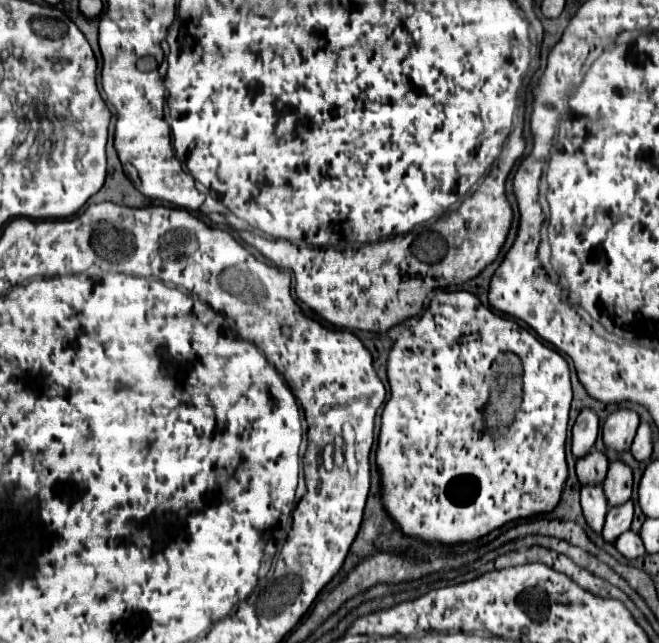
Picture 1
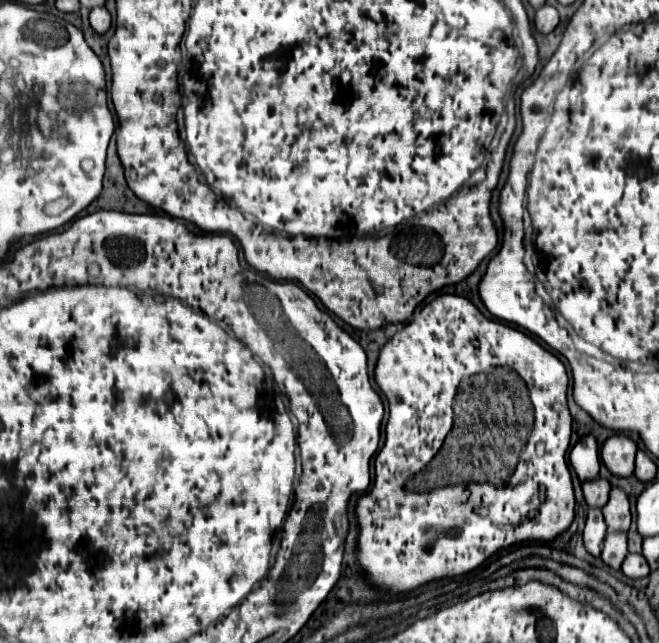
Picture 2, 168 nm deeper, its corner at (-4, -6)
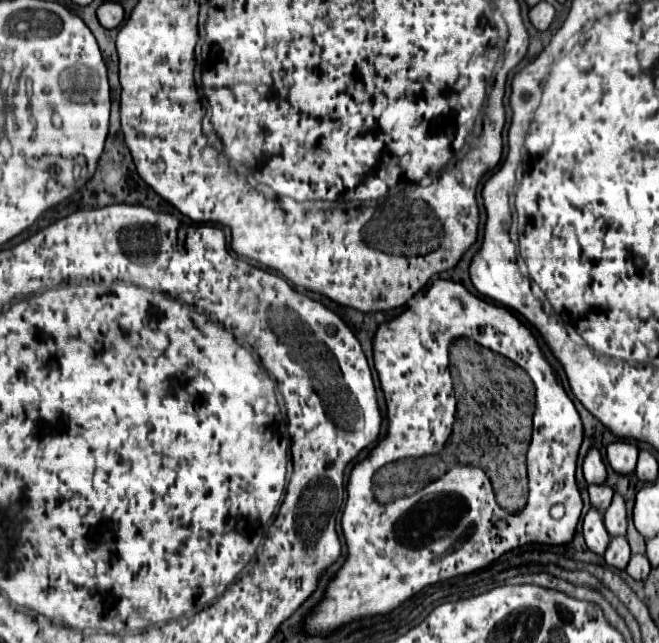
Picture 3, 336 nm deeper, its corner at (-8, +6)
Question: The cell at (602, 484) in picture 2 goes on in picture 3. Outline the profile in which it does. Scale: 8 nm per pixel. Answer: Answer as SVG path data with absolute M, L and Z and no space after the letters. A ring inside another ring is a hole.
M600 484L600 486L588 486L588 492L590 492L590 502L596 510L604 512L610 502L612 502L612 496L614 496L614 490L608 486L608 484Z

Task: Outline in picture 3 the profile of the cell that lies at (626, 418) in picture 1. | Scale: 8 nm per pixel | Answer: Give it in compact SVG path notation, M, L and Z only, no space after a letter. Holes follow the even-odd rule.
M614 442L608 446L608 462L618 474L634 474L638 448L628 442Z

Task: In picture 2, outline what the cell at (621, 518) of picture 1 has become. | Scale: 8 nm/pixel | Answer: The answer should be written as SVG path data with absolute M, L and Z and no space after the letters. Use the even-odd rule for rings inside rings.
M612 532L604 538L604 544L602 544L602 560L618 570L622 566L622 560L624 556L628 554L628 544L626 544L626 532Z

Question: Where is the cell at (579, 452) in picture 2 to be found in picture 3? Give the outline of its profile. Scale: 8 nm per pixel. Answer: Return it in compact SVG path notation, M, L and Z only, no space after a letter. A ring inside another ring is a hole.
M592 448L584 460L584 478L588 484L604 484L606 482L606 466L600 454Z

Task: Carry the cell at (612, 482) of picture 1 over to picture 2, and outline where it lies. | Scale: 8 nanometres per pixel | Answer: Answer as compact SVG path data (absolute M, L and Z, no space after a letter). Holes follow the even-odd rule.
M612 488L610 500L602 508L602 512L604 512L604 520L608 524L608 532L630 528L630 520L632 520L630 500L628 500L628 494L622 488Z

